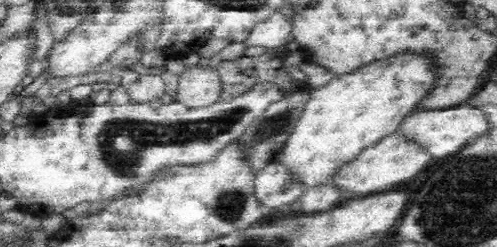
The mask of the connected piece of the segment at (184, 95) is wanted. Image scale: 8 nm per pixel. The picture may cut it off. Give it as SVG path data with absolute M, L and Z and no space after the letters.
M197 65L180 75L176 99L180 100L184 105L194 106L195 108L208 107L208 105L216 104L221 99L222 90L222 80L213 66L202 68Z

